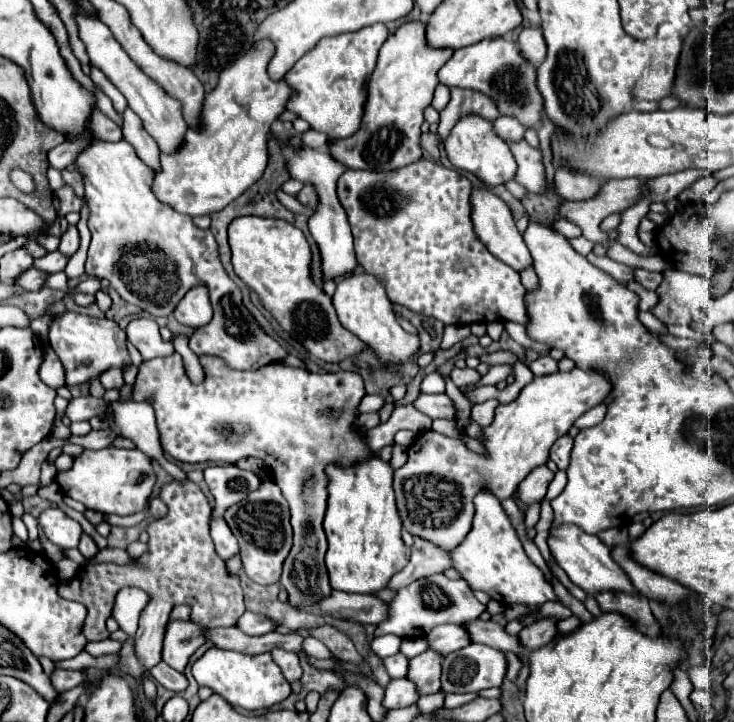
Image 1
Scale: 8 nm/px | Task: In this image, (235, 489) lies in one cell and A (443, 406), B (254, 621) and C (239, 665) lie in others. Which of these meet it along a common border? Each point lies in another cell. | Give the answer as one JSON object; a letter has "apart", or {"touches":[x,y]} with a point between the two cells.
{"A":"apart","B":"apart","C":"apart"}

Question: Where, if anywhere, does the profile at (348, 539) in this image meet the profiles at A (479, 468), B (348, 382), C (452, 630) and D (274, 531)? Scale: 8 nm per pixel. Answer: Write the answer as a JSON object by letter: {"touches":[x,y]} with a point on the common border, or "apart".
{"A":{"touches":[395,500]},"B":{"touches":[326,508]},"C":"apart","D":"apart"}

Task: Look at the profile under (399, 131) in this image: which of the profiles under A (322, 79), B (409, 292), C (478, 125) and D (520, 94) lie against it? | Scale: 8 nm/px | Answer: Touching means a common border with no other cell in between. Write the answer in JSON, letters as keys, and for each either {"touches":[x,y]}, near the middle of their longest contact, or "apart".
{"A":{"touches":[366,94]},"B":{"touches":[384,171]},"C":"apart","D":{"touches":[442,66]}}

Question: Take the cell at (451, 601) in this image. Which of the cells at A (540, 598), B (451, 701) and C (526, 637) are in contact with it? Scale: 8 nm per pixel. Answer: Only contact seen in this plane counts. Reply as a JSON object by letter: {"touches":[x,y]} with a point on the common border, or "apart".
{"A":{"touches":[467,583]},"B":"apart","C":"apart"}

